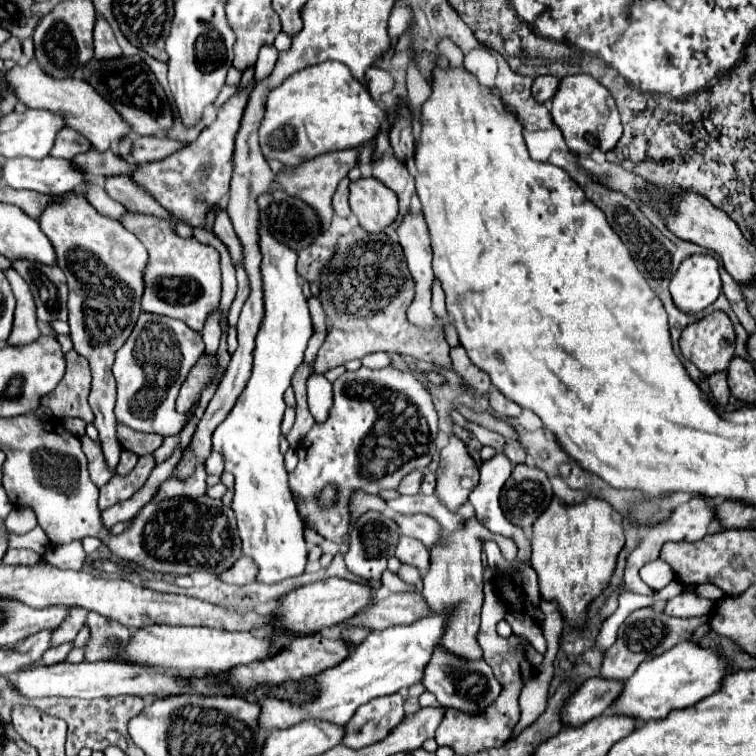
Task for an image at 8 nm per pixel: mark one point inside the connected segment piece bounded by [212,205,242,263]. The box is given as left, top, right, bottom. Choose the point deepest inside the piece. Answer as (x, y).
(223, 226)

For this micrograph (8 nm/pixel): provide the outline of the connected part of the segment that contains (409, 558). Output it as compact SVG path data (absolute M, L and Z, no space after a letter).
M400 537L396 547L396 557L402 563L412 565L416 569L428 569L428 563L430 563L430 551L412 537Z

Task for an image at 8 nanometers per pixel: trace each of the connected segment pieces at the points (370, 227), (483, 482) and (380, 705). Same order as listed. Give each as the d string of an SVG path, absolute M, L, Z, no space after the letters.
M362 177L350 183L350 207L368 233L382 233L398 217L396 193L376 177Z
M496 453L492 459L480 465L480 483L470 493L468 501L476 509L476 519L484 523L488 531L514 539L518 545L518 561L526 561L530 557L530 541L526 539L520 527L512 525L504 517L500 509L500 491L510 473L512 473L510 459L504 453Z
M400 693L372 699L356 709L356 715L346 723L342 745L362 749L384 739L392 727L404 719L404 697Z

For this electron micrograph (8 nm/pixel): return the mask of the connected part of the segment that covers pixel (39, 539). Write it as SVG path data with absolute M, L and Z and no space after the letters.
M38 525L32 531L17 535L10 533L8 535L9 548L24 548L34 550L42 555L49 545L49 540L44 530Z

